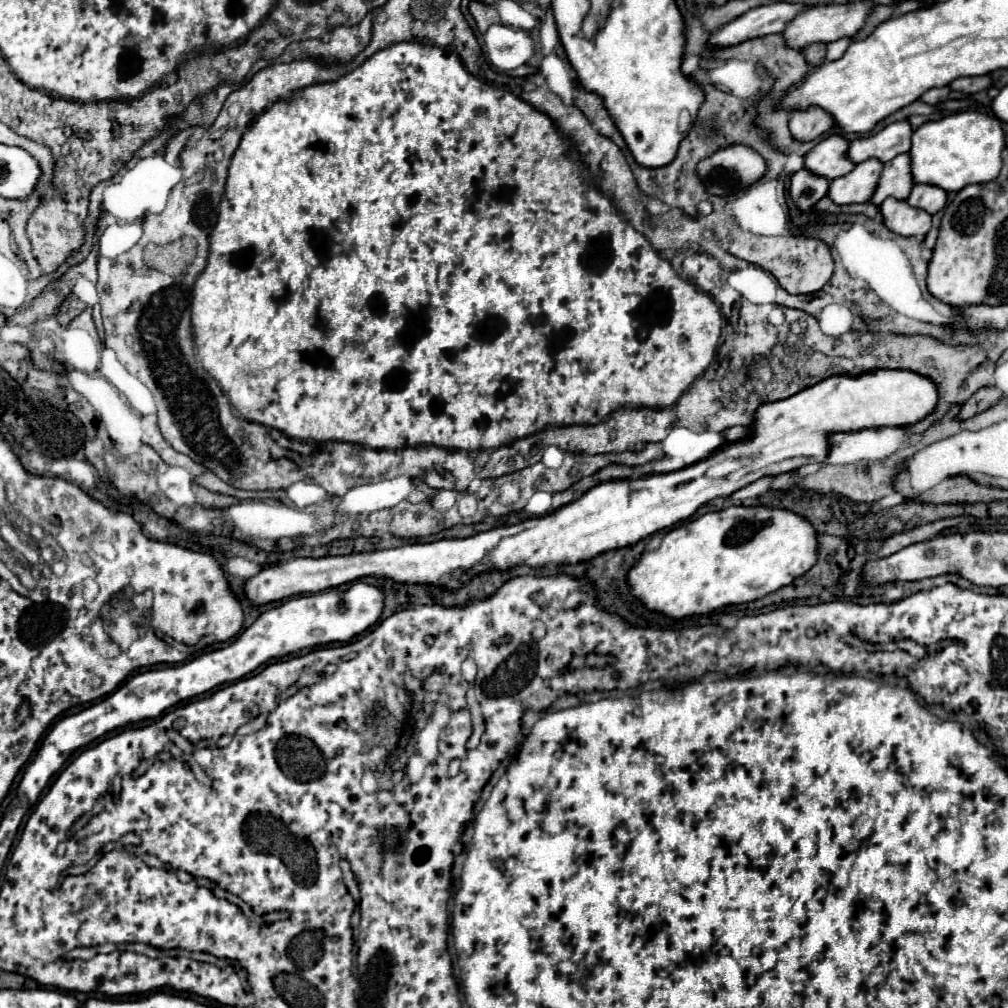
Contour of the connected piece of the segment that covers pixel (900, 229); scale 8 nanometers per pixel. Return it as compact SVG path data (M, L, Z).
M887 198L881 204L881 216L891 232L905 238L911 236L915 240L923 240L931 228L931 216L925 210L911 208L905 200Z

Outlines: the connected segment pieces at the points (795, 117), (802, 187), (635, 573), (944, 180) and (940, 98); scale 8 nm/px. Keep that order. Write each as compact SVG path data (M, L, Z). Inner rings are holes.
M809 108L809 110L799 110L793 112L789 118L789 130L791 136L797 142L811 142L817 136L821 136L823 132L827 132L831 128L833 120L827 112L823 112L821 108Z
M803 168L797 174L793 174L791 186L789 186L789 196L801 212L809 212L823 196L827 196L827 188L829 188L827 178L815 176Z
M731 506L731 508L725 508L725 510L719 510L719 512L707 512L683 526L677 526L673 530L669 530L665 536L663 536L663 542L657 550L645 550L637 562L633 564L633 568L627 572L627 584L631 588L631 594L651 612L659 612L667 618L673 618L673 620L679 620L679 618L685 618L685 616L693 616L693 614L709 614L709 612L715 612L723 606L735 606L735 604L745 604L745 602L753 602L753 600L759 600L787 584L791 584L795 578L803 576L813 564L817 562L817 532L813 530L813 526L793 514L793 512L787 512L787 510L779 510L779 508L745 508L745 506Z
M959 112L935 122L921 124L911 136L911 176L915 184L941 186L947 192L959 192L969 184L991 182L1001 170L1001 150L1005 134L1001 122L979 112Z
M943 86L943 88L931 88L927 90L919 100L925 102L925 104L939 104L939 102L945 102L947 96L949 96L949 86Z

